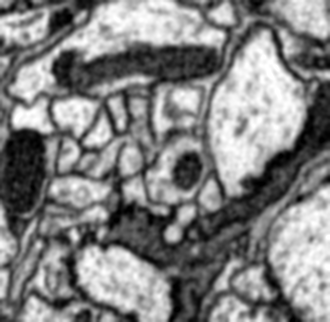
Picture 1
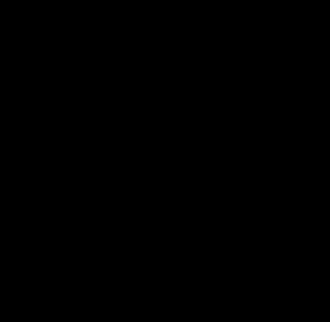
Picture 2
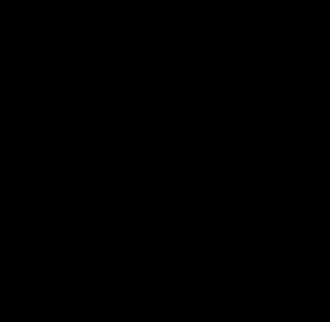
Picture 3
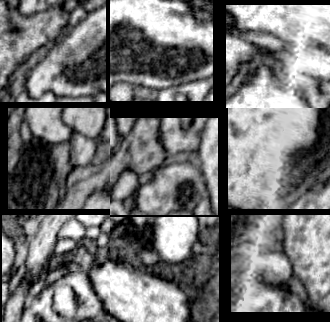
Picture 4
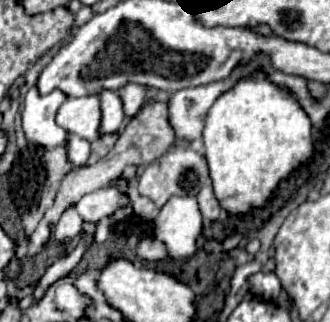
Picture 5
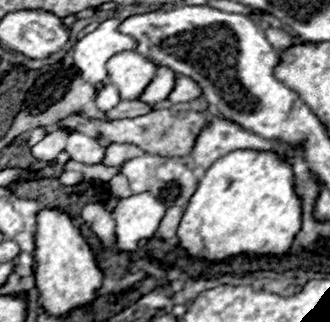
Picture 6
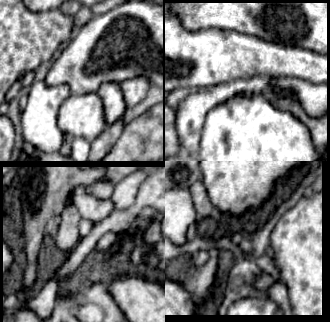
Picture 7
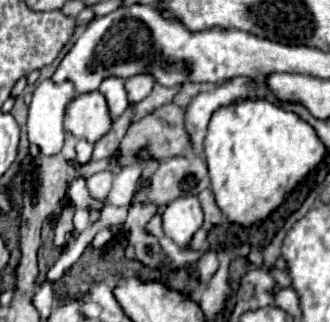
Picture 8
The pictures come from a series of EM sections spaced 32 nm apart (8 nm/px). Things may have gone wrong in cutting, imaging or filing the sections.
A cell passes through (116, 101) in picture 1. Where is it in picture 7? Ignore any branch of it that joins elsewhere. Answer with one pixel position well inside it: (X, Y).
(134, 91)

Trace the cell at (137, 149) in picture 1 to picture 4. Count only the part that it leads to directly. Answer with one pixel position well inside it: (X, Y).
(128, 185)

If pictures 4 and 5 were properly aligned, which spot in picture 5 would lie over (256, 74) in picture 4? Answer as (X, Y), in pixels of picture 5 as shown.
(252, 64)

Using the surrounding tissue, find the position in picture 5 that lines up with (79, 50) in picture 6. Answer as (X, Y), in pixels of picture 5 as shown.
(28, 131)

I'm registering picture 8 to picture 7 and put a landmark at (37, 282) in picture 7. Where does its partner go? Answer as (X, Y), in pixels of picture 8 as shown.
(35, 277)

